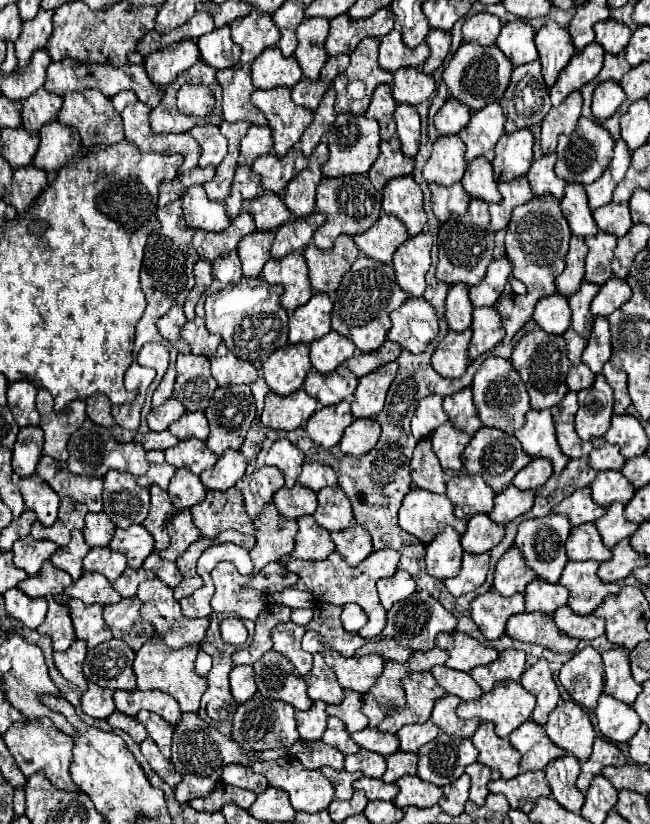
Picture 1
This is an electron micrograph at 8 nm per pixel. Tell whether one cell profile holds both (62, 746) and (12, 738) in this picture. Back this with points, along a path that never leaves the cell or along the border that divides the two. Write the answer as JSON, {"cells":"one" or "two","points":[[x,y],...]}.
{"cells":"one","points":[[29,740]]}

